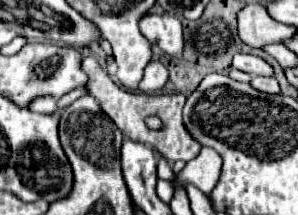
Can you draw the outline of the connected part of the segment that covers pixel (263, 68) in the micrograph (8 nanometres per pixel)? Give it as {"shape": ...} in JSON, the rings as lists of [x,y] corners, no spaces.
{"shape":[[[234,55],[232,59],[232,67],[234,69],[240,69],[240,71],[246,71],[250,75],[272,75],[274,69],[270,63],[266,63],[262,57],[256,57],[256,55]]]}

